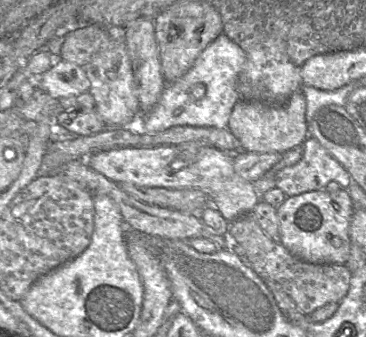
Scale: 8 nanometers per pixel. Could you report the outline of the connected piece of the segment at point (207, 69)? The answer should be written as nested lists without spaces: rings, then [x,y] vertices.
[[[222,32],[200,53],[186,74],[172,83],[165,82],[165,88],[158,102],[148,113],[139,111],[131,125],[118,128],[131,128],[144,134],[162,132],[175,126],[227,128],[231,112],[240,100],[237,81],[245,61],[246,53]]]

